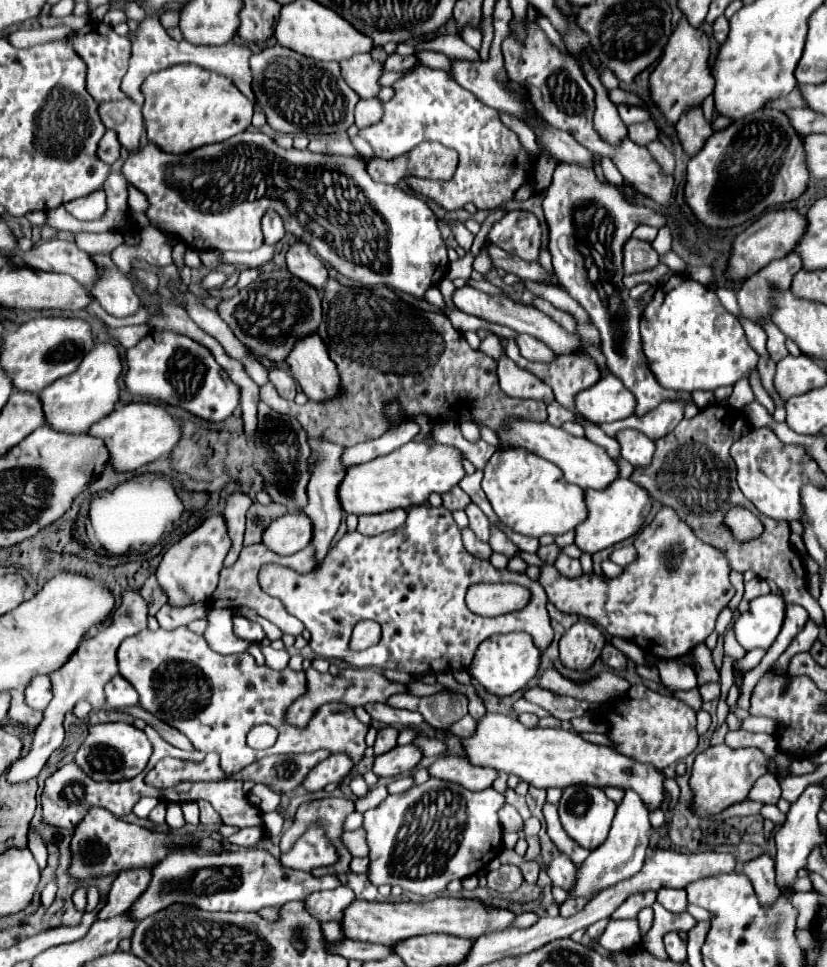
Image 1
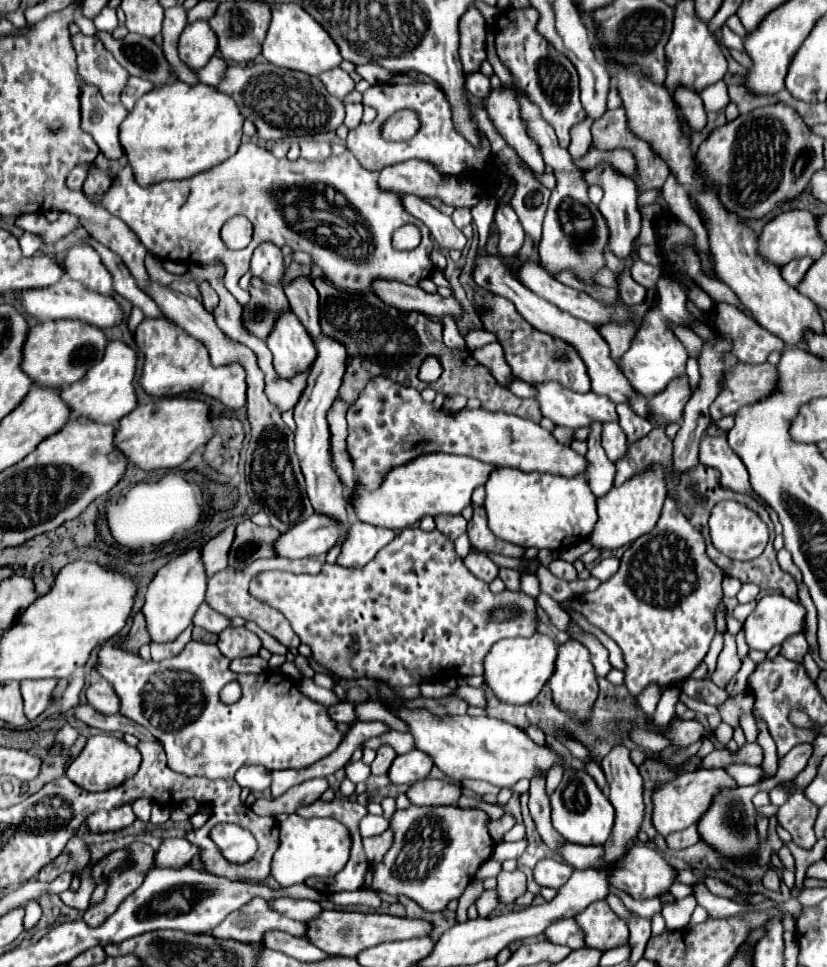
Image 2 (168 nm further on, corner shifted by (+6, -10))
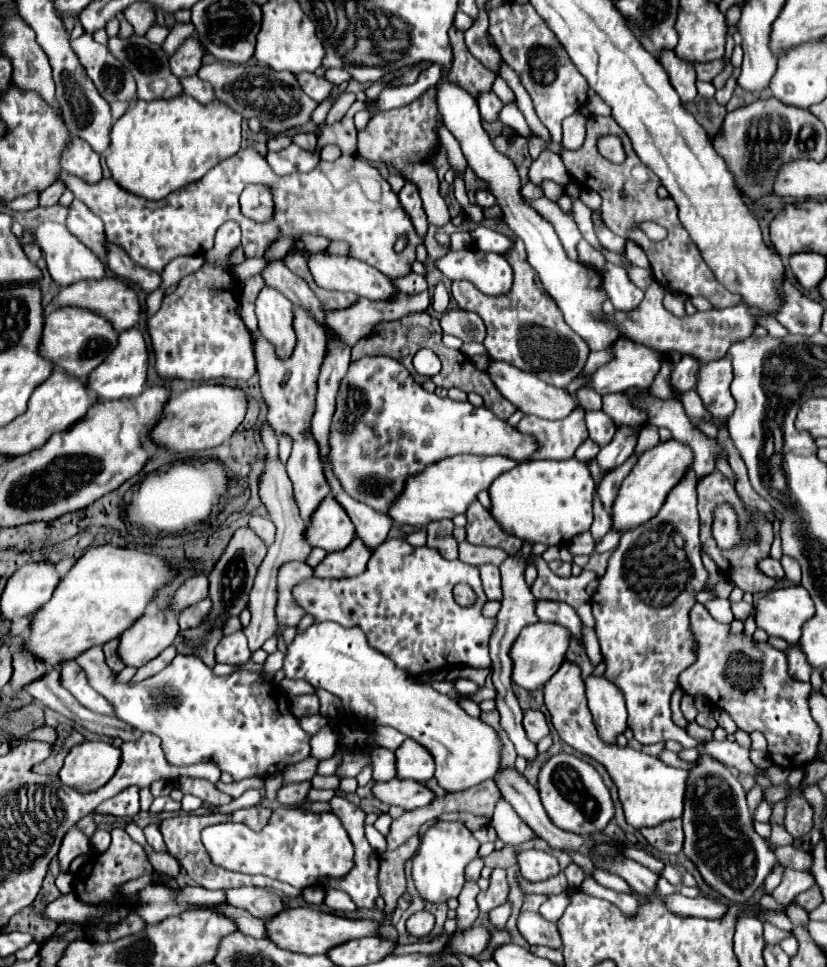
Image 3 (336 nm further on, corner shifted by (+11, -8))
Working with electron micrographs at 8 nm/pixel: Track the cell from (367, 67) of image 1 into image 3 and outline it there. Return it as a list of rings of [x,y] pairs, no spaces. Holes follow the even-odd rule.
[[[296,73],[296,79],[298,79],[298,85],[302,87],[302,91],[318,103],[324,101],[332,91],[332,85],[328,85],[328,81],[324,81],[324,77],[316,77],[314,73]]]

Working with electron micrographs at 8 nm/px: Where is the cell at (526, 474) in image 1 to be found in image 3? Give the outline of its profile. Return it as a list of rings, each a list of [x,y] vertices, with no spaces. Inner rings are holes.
[[[544,459],[520,463],[512,471],[502,473],[490,487],[492,515],[508,533],[546,545],[568,545],[572,537],[584,533],[592,525],[592,499],[596,483],[586,461]]]

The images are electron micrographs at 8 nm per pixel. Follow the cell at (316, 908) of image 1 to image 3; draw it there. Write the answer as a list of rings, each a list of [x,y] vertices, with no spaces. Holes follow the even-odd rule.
[[[238,887],[238,889],[224,889],[224,893],[226,893],[226,903],[242,907],[260,919],[272,917],[272,913],[280,913],[280,909],[284,909],[280,897],[266,889]]]

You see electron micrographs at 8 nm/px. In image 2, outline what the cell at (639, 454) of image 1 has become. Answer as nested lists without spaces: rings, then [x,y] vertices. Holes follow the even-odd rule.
[[[605,423],[601,443],[603,443],[607,457],[613,463],[617,463],[619,459],[625,459],[629,453],[629,441],[627,441],[627,435],[621,431],[619,423]]]

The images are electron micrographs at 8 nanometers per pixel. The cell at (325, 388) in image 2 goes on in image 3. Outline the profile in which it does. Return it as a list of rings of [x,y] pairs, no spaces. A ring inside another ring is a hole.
[[[428,291],[424,293],[416,293],[416,295],[408,295],[408,293],[396,293],[392,299],[386,299],[386,301],[370,301],[370,299],[358,299],[354,305],[346,307],[346,309],[340,309],[340,311],[328,311],[328,327],[344,341],[348,343],[350,347],[360,341],[364,335],[368,335],[374,325],[382,323],[382,321],[398,321],[406,315],[412,315],[412,313],[424,313],[428,309],[428,305],[431,303],[430,294]]]

